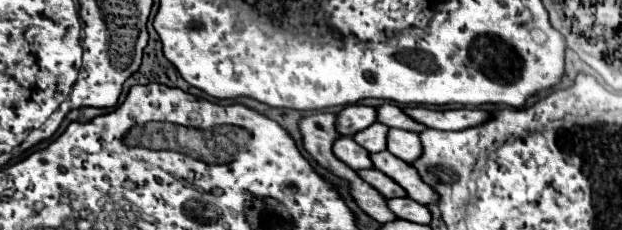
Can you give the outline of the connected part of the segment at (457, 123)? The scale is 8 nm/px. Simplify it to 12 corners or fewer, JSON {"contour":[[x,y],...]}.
{"contour":[[403,107],[429,129],[461,131],[489,119],[483,109]]}

